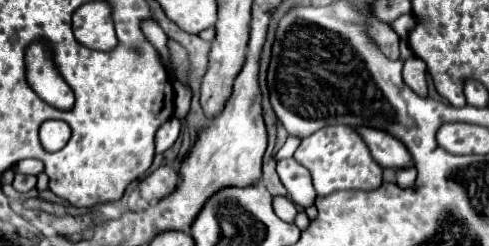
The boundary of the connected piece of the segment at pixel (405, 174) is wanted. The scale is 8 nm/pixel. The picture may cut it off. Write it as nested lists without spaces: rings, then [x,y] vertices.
[[[415,167],[399,169],[399,171],[397,171],[397,185],[399,185],[401,189],[413,185],[413,183],[415,183],[415,175],[417,175],[417,173],[415,173]]]

